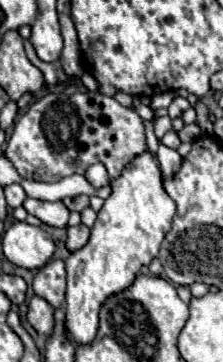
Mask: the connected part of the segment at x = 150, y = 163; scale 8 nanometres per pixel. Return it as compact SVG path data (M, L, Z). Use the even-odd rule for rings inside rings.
M148 151L140 157L134 157L134 161L124 169L124 173L112 181L112 195L104 201L104 207L98 213L98 219L92 227L88 243L74 251L66 259L66 273L68 273L68 291L66 291L66 333L68 339L76 345L90 345L98 333L98 311L102 303L132 285L136 275L140 273L140 267L148 267L152 259L158 255L160 243L166 237L166 231L170 229L172 217L176 213L174 201L164 193L162 189L162 173L158 167L158 161Z

